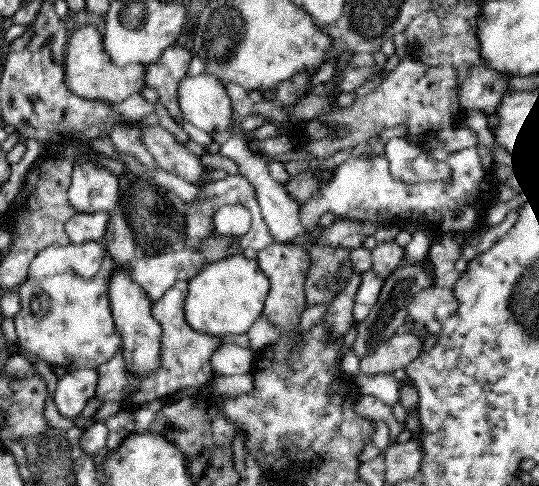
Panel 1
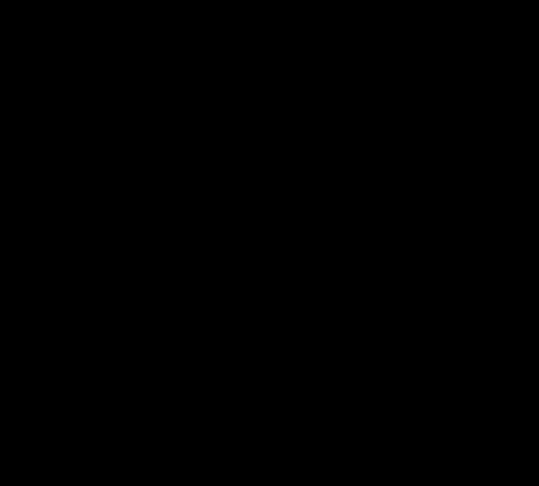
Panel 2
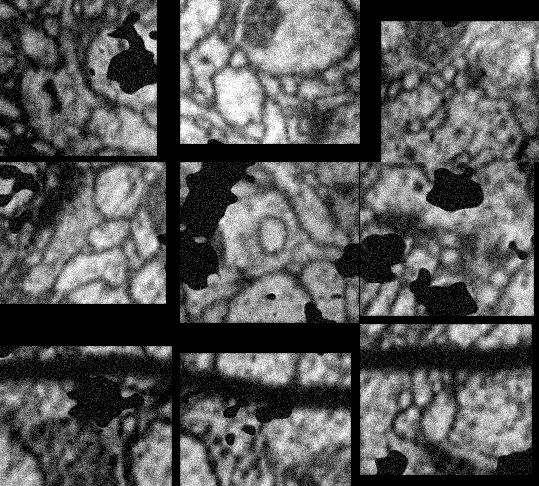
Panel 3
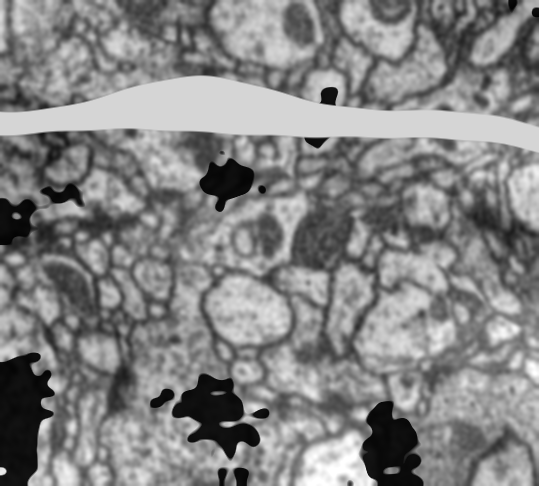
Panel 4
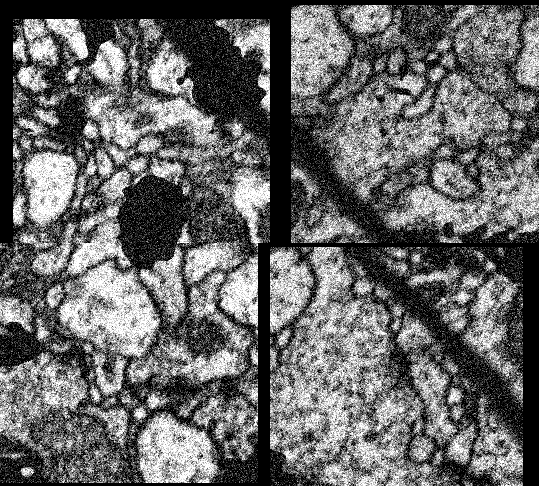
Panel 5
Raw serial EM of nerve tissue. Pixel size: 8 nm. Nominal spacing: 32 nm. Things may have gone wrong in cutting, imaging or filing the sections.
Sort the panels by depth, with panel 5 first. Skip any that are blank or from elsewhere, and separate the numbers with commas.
5, 4, 3, 1

